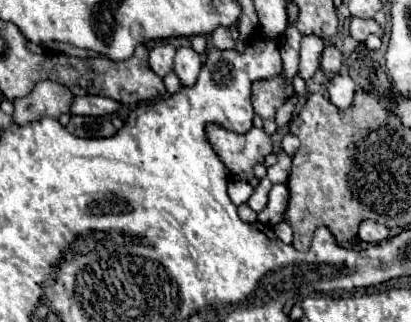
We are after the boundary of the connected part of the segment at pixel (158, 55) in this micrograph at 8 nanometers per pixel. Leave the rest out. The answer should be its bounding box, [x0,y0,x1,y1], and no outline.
[149,44,175,78]

